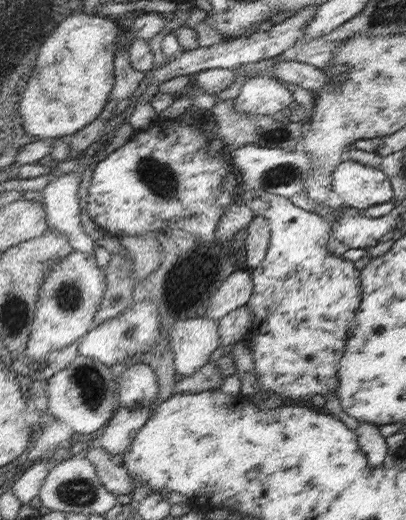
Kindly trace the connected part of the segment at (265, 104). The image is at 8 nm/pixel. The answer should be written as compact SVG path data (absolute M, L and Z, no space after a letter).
M265 74L247 78L236 98L238 111L264 115L278 114L294 101L294 93L288 88L287 83Z

